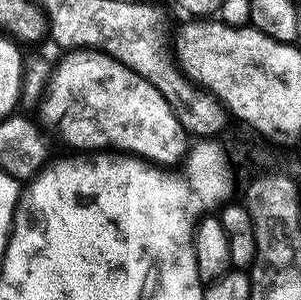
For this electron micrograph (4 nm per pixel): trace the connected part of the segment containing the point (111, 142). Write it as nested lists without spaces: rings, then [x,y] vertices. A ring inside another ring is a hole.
[[[80,49],[75,53],[68,53],[64,60],[55,64],[51,81],[48,84],[47,91],[43,97],[38,115],[44,118],[43,126],[56,127],[56,131],[69,143],[72,147],[77,147],[77,152],[80,153],[127,153],[135,158],[143,161],[147,161],[152,165],[159,165],[161,168],[168,169],[171,163],[176,163],[185,158],[190,150],[190,136],[187,131],[184,130],[183,125],[178,121],[178,117],[173,114],[172,107],[169,106],[168,102],[156,92],[156,88],[150,86],[145,79],[140,76],[133,74],[128,67],[124,67],[117,59],[110,59],[103,53],[89,53],[87,50]]]

